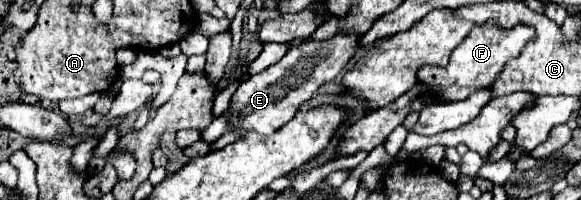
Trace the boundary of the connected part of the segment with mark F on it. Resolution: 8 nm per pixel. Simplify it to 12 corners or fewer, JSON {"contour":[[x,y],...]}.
{"contour":[[474,27],[446,67],[418,83],[436,103],[468,99],[492,85],[534,29]]}

